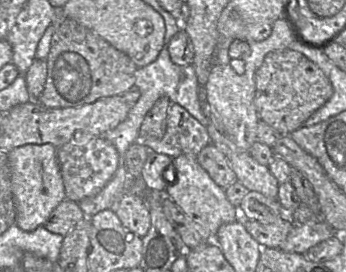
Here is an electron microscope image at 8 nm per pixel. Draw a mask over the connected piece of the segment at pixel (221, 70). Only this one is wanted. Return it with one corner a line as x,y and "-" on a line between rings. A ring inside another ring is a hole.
280,17
272,26
270,36
263,41
252,40
221,40
217,44
214,62
205,84
205,115
209,118
218,131
224,134
236,148
250,151
251,146
257,141
257,126
259,116
254,103
255,98
255,73
262,65
267,54
289,48
292,35
287,23
-
231,43
236,45
238,57
229,56

